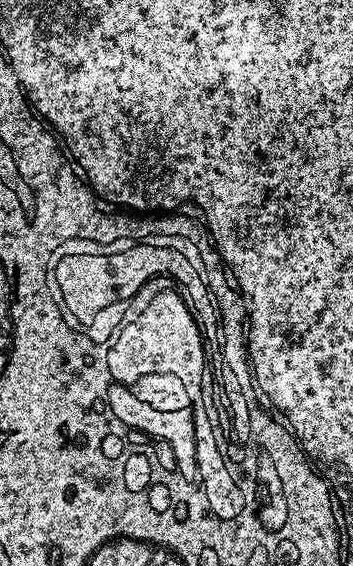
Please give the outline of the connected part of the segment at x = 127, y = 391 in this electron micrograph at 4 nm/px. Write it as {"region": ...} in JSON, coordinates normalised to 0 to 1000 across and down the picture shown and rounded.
{"region":[[[414,673],[391,682],[314,675],[300,691],[300,717],[309,731],[326,733],[354,754],[425,769],[479,786],[516,845],[538,850],[561,839],[561,809],[555,807],[555,726],[547,717],[516,714],[516,691],[499,678],[448,684],[436,691],[433,675]]]}

